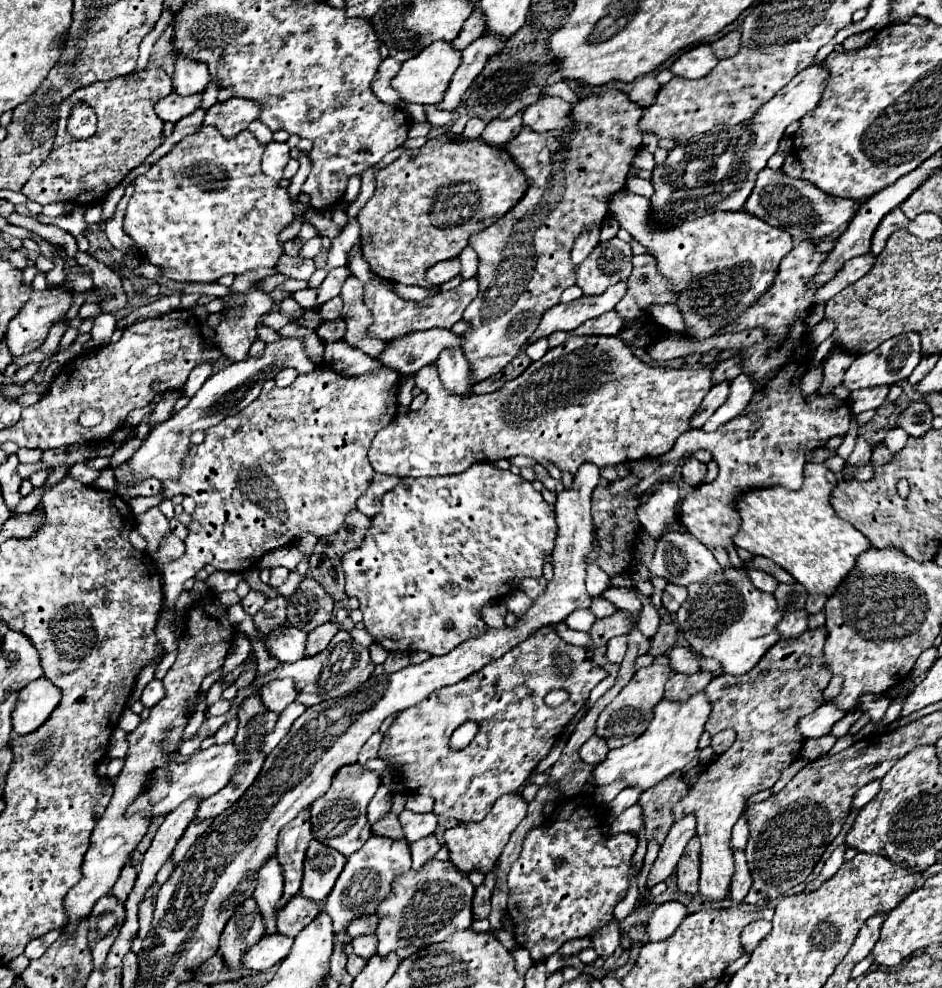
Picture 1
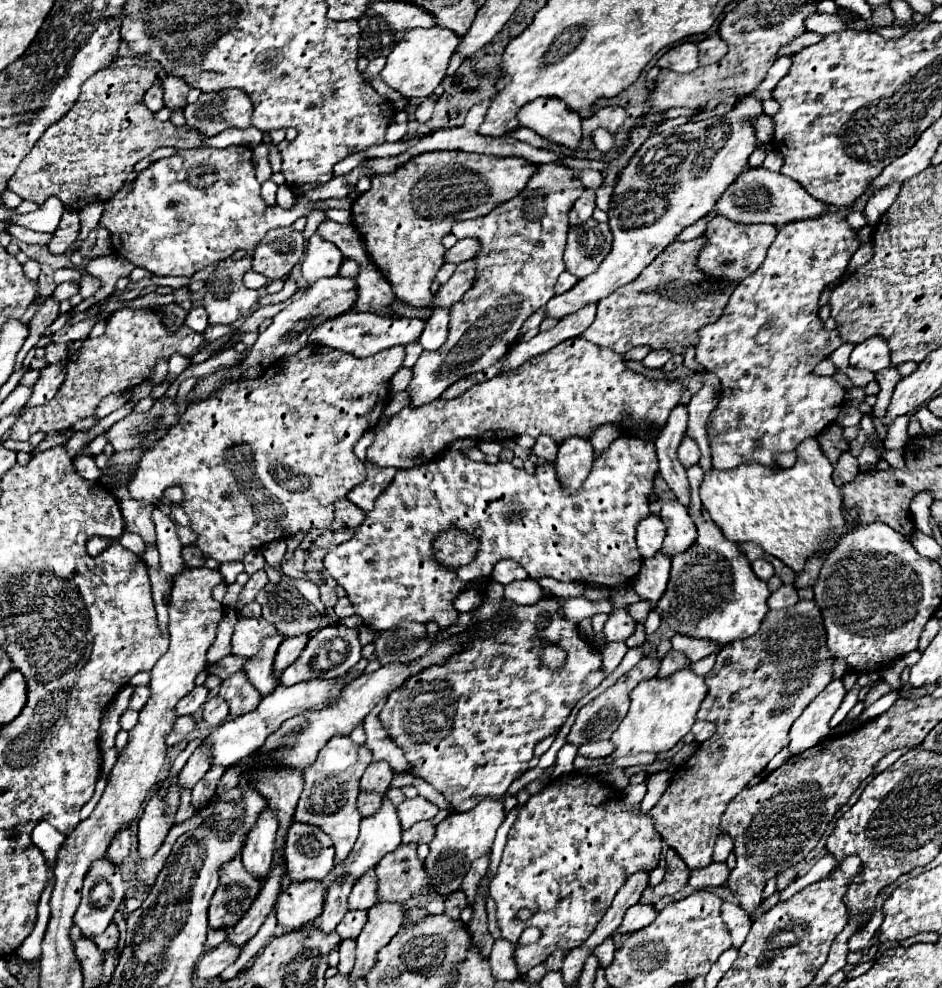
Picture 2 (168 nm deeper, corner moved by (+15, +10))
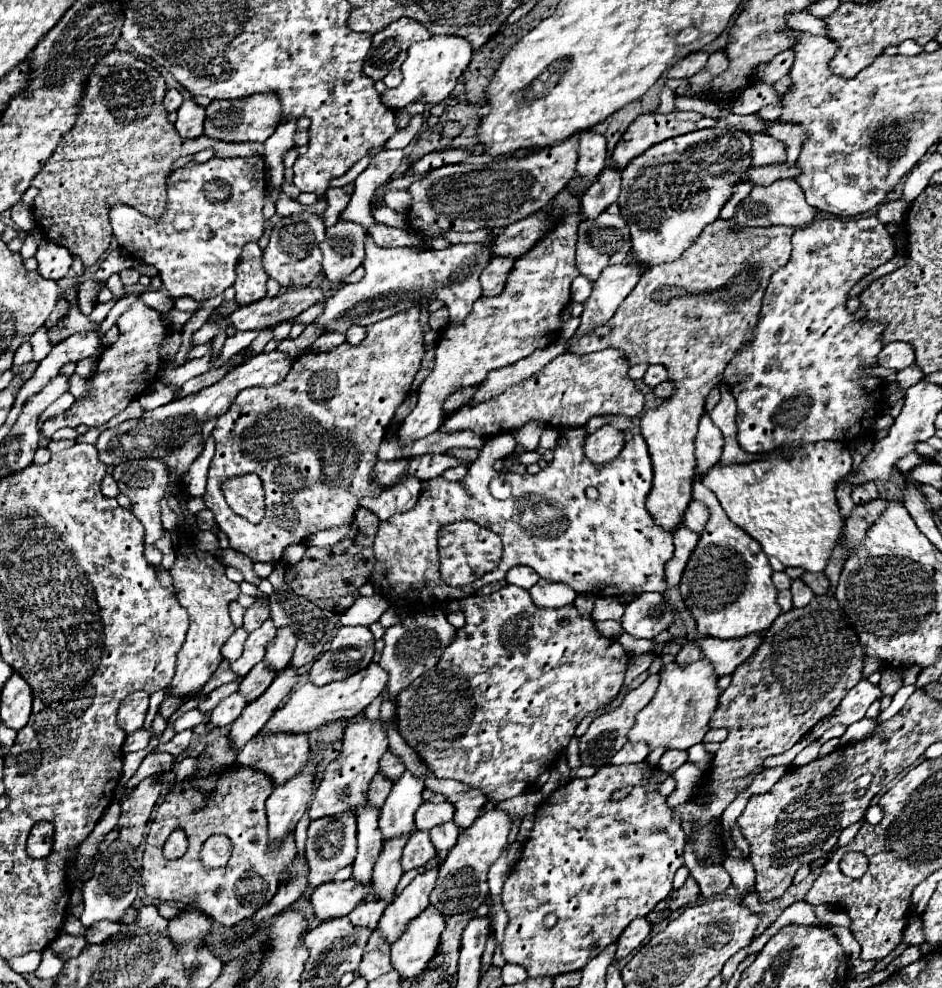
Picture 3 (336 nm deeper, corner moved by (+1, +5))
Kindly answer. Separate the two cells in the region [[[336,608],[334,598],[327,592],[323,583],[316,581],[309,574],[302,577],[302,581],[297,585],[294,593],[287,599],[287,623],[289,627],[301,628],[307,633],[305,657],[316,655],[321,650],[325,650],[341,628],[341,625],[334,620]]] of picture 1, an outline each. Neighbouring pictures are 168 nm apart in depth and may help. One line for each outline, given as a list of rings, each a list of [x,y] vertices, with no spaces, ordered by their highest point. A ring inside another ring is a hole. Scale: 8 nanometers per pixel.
[[[304,575],[294,593],[287,599],[287,623],[289,627],[301,628],[307,633],[324,622],[333,621],[336,608],[334,598],[327,592],[323,583],[316,581],[312,575]]]
[[[335,620],[324,622],[320,626],[316,626],[316,629],[307,632],[307,645],[305,657],[313,656],[320,653],[321,650],[325,650],[326,646],[330,644],[334,635],[337,634],[341,625]]]

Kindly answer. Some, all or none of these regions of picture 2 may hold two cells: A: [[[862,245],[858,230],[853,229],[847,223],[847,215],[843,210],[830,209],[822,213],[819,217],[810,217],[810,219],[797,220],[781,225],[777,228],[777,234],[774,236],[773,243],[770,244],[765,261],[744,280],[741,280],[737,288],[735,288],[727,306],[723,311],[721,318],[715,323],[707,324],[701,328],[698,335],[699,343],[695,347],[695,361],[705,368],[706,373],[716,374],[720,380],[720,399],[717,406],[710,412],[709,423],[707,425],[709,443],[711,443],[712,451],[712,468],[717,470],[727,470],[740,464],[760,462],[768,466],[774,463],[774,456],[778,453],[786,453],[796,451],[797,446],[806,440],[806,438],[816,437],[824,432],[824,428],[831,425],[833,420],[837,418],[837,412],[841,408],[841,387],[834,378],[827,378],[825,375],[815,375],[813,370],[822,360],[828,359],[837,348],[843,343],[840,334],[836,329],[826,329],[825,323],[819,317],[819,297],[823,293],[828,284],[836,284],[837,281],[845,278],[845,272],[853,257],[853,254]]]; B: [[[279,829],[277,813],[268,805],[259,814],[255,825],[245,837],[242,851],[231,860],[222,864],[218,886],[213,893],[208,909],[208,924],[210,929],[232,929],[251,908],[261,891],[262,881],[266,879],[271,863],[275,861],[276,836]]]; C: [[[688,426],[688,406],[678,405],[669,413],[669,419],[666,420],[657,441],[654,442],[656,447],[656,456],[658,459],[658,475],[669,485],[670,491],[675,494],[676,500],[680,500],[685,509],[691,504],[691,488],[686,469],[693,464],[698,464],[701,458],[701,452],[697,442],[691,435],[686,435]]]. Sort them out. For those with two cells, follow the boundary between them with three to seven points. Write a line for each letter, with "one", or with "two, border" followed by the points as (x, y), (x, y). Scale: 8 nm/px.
A: one
B: two, border (242, 851), (242, 865), (250, 873), (253, 873), (262, 880)
C: two, border (685, 434), (677, 446), (677, 457), (686, 468)

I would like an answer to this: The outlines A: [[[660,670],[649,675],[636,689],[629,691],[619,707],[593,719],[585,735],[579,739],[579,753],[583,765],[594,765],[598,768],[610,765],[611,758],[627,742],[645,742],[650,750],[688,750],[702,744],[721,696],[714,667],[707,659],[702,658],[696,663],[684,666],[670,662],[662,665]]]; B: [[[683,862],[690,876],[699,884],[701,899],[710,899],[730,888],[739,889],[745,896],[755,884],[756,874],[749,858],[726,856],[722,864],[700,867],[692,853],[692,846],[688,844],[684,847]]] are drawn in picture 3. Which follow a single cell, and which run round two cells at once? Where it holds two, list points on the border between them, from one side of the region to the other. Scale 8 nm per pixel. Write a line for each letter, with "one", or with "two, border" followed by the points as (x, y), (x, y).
A: two, border (660, 672), (660, 681), (654, 694), (635, 715), (634, 723), (627, 734), (628, 741)
B: two, border (722, 864), (721, 866), (730, 876), (733, 887)

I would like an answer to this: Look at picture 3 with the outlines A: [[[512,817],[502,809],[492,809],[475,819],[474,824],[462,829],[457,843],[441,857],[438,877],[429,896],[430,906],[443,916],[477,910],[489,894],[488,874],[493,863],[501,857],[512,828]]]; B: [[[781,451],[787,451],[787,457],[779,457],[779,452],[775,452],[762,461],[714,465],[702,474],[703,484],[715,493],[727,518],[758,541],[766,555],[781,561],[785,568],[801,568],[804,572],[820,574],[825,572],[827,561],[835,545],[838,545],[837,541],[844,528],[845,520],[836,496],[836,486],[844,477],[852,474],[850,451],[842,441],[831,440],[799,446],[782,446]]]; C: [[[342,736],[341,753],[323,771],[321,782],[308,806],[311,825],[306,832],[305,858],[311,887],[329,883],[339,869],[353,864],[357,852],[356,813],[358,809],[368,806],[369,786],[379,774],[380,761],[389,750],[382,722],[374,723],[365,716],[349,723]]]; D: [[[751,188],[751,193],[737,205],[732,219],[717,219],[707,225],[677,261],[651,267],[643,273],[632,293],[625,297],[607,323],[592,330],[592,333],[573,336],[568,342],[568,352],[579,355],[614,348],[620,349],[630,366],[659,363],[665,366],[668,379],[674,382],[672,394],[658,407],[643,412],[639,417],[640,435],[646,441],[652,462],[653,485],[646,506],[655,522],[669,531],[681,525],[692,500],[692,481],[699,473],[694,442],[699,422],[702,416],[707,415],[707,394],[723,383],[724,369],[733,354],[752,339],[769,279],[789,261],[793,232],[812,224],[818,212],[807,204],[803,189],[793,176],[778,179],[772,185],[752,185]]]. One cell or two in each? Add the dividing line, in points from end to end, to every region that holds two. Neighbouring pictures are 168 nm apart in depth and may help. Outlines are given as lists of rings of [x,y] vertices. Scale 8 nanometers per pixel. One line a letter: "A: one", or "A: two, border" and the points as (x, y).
A: one
B: one
C: two, border (355, 814), (347, 811), (334, 816), (322, 816), (311, 821)
D: two, border (733, 218), (739, 225), (764, 227), (787, 225), (793, 226), (796, 229)

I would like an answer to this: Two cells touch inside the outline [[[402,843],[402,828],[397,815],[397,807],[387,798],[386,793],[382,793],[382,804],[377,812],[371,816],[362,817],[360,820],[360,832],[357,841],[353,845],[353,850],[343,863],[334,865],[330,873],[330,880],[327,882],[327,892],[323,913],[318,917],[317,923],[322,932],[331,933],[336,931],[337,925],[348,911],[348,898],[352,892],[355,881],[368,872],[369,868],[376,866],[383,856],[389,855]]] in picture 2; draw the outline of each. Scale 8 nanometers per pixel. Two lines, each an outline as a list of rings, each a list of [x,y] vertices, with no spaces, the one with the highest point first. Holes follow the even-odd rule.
[[[382,793],[382,804],[377,812],[371,816],[362,817],[360,820],[360,832],[357,841],[353,845],[353,850],[343,863],[334,865],[330,873],[331,881],[342,881],[345,877],[352,876],[354,881],[361,879],[361,876],[368,872],[369,868],[376,866],[383,856],[389,855],[402,843],[402,828],[397,815],[397,807],[387,798],[386,793]]]
[[[352,876],[342,881],[327,882],[327,892],[323,913],[318,917],[317,923],[322,932],[336,931],[337,925],[348,911],[348,898],[352,892],[355,881]]]

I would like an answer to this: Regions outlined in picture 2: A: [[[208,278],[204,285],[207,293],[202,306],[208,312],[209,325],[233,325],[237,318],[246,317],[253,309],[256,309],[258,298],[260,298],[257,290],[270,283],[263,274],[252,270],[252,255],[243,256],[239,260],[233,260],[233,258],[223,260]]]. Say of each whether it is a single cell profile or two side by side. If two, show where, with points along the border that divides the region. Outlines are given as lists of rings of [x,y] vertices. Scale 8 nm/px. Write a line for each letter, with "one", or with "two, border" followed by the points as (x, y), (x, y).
A: two, border (251, 269), (244, 275), (243, 282), (249, 288), (256, 290)

